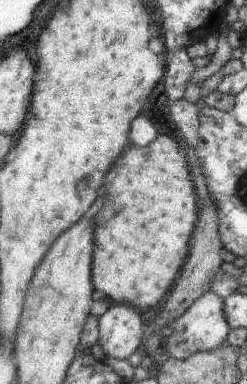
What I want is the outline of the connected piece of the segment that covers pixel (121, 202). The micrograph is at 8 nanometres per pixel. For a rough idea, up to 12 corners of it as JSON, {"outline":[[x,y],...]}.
{"outline":[[166,134],[106,184],[91,279],[151,308],[198,218],[191,161]]}

